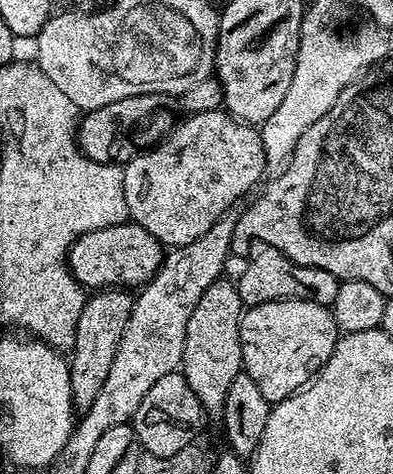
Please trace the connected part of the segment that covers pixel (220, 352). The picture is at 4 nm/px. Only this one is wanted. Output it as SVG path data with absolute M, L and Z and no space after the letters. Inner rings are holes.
M220 280L209 284L193 316L189 316L189 328L185 336L185 352L181 373L203 405L203 413L208 419L222 419L225 396L229 396L229 384L243 370L241 356L241 320L245 307L234 281Z

